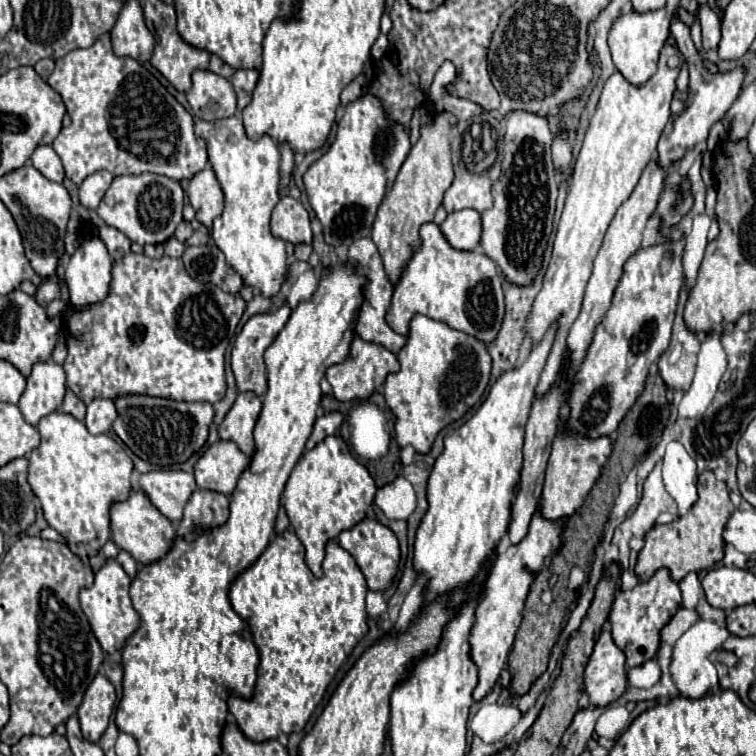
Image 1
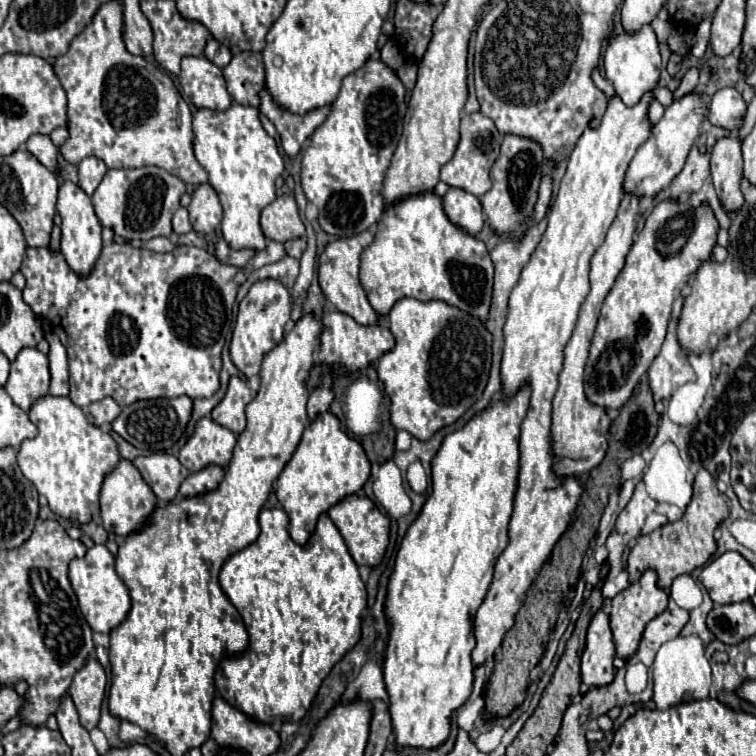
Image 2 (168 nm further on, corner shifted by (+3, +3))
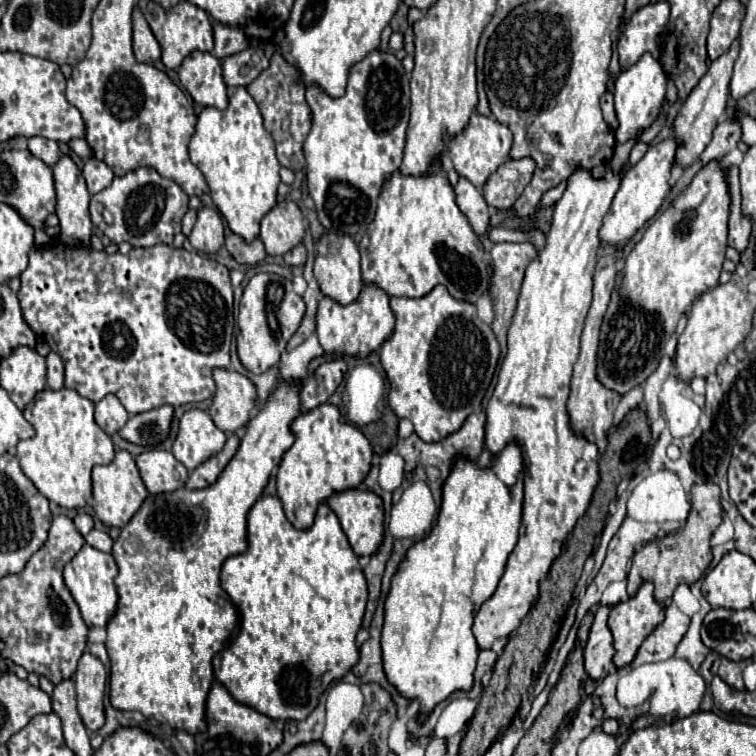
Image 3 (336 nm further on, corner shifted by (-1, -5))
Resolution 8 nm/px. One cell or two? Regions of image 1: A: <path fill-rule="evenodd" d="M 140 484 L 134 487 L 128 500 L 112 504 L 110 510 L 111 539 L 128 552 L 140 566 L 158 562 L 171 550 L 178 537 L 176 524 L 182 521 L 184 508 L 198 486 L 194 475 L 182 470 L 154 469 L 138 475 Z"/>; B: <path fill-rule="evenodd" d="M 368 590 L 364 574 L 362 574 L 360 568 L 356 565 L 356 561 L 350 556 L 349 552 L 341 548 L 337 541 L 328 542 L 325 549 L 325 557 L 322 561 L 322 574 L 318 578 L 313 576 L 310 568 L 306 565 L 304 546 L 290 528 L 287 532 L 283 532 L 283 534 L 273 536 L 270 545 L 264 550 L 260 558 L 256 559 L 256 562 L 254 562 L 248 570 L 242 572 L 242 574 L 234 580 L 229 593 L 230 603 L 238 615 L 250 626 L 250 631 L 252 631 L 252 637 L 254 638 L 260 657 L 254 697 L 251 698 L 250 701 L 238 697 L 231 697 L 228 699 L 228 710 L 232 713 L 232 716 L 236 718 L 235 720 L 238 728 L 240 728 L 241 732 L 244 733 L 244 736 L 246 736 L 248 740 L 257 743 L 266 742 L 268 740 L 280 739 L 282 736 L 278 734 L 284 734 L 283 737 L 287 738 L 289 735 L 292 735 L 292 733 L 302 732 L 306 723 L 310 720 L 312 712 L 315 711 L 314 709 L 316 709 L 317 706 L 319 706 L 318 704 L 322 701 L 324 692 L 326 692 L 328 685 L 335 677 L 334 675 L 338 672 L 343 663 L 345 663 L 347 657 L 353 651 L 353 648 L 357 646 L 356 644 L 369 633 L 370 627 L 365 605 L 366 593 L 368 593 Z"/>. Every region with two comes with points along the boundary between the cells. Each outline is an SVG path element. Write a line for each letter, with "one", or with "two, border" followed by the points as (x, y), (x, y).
A: two, border (137, 487), (156, 508), (175, 524)
B: one

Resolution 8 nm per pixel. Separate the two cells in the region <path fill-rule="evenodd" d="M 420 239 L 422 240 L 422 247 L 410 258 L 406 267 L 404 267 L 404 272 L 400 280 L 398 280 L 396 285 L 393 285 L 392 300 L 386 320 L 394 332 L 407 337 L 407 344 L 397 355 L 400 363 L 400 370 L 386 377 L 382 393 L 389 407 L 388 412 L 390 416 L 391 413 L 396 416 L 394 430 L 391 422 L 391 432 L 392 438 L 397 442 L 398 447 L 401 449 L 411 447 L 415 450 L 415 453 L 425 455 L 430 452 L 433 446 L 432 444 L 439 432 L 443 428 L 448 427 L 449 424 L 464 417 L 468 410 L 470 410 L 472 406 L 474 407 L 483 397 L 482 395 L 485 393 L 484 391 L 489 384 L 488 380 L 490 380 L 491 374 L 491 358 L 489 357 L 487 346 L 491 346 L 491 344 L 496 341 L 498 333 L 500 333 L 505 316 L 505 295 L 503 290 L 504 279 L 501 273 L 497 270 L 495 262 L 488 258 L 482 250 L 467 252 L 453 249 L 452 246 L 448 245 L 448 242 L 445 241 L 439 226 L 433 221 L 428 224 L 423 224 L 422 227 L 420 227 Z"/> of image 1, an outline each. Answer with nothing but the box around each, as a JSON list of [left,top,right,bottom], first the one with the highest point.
[[386,222,505,346],[382,314,491,455]]

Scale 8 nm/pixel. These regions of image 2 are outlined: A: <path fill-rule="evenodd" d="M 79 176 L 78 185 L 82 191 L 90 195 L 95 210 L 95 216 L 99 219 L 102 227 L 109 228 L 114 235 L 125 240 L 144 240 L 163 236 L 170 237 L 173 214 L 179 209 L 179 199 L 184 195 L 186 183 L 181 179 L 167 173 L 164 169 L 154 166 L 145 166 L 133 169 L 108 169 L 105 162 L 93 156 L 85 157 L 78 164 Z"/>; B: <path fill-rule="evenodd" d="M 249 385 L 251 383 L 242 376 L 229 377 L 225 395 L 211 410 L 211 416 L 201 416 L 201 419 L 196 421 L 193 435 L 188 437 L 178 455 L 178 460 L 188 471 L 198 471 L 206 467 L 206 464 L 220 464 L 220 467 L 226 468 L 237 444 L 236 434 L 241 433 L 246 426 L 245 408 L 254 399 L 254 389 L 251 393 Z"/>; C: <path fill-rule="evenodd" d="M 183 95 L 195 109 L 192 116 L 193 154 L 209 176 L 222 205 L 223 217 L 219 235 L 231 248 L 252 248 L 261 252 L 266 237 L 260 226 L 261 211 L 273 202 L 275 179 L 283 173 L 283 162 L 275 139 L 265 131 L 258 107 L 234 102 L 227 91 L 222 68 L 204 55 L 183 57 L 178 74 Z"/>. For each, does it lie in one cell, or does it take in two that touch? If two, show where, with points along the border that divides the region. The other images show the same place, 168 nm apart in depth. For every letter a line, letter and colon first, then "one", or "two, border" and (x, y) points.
A: two, border (108, 169), (98, 183), (91, 196)
B: two, border (209, 417), (222, 426), (235, 434)
C: two, border (234, 102), (224, 110), (203, 107), (195, 110)

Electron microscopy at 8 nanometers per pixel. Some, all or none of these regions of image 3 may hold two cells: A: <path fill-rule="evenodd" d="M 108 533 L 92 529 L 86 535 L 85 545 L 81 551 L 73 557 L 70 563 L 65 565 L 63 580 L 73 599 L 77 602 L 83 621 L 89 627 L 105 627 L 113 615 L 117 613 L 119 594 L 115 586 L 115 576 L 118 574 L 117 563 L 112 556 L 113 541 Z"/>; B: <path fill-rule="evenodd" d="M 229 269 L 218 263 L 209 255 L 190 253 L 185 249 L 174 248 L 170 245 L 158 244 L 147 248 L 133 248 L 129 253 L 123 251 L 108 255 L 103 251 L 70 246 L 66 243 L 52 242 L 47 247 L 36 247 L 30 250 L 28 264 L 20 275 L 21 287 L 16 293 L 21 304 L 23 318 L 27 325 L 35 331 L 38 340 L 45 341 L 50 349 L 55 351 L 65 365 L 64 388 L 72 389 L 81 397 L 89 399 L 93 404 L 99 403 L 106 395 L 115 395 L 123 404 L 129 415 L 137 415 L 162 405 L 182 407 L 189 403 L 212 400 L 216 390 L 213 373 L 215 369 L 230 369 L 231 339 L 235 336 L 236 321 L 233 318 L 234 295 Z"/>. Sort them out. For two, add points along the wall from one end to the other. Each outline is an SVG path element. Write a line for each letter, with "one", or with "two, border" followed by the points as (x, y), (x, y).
A: two, border (86, 543), (99, 549), (111, 554)
B: one

